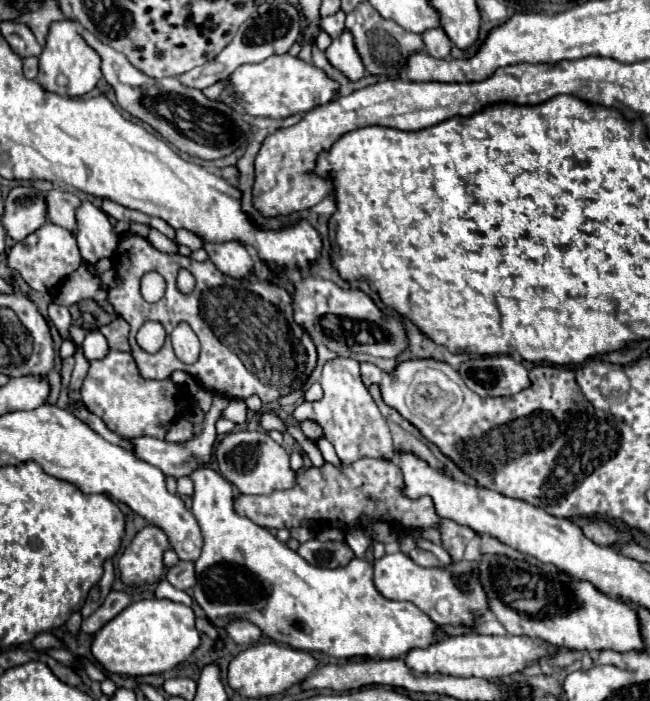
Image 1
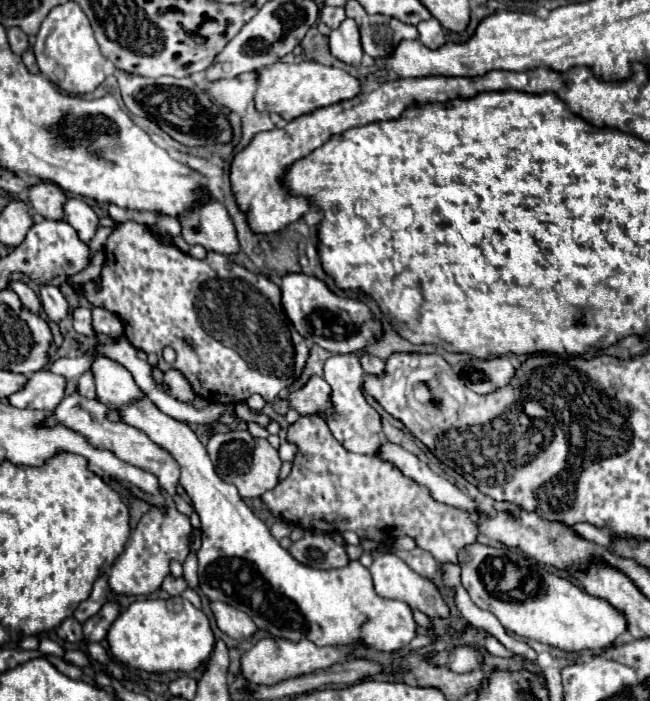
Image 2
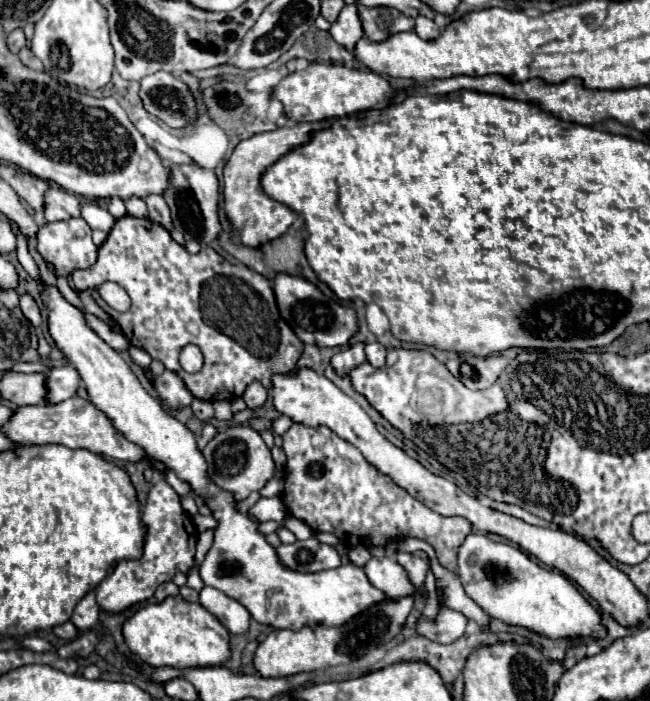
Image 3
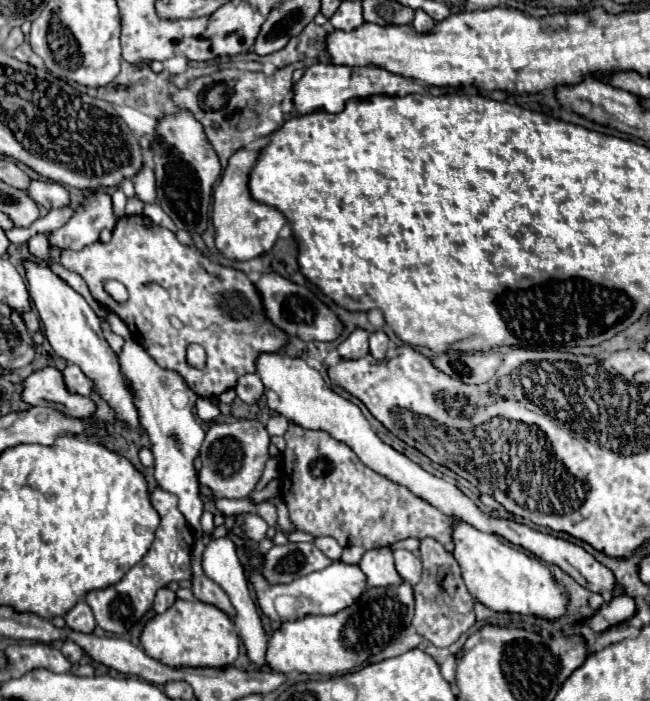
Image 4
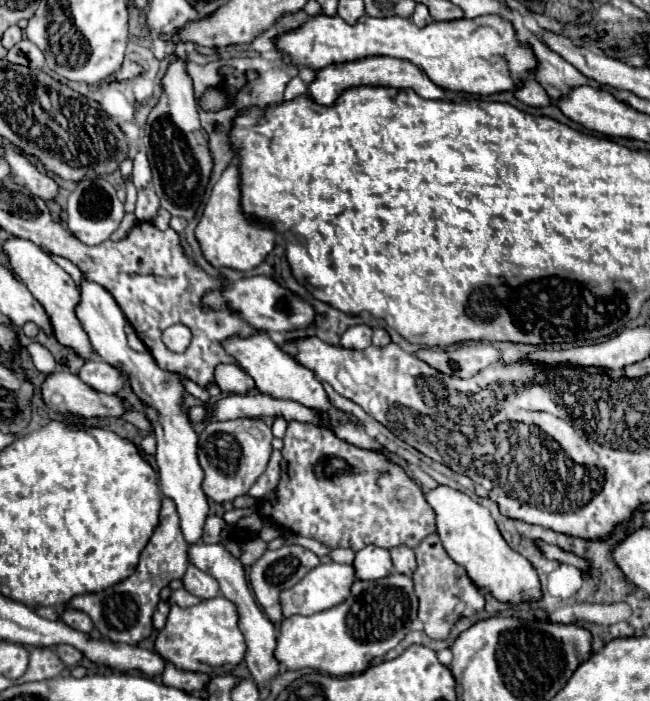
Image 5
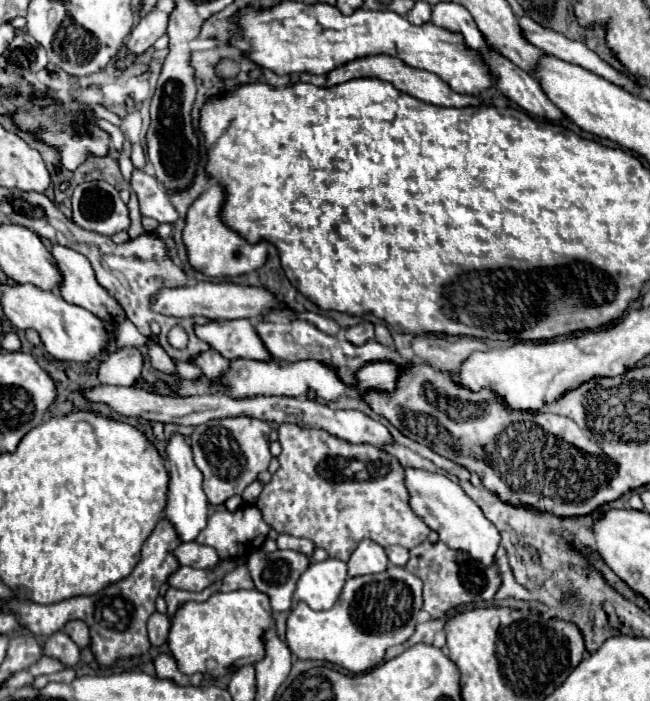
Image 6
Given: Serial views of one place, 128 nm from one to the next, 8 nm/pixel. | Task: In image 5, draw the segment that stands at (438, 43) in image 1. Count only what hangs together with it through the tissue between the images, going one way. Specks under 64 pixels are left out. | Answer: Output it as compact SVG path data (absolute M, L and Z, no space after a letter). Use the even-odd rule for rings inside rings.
M418 4L418 6L416 6L416 12L414 12L414 16L412 16L412 22L414 22L418 28L424 28L424 26L428 26L428 24L434 22L434 20L432 20L428 8L426 8L424 4Z

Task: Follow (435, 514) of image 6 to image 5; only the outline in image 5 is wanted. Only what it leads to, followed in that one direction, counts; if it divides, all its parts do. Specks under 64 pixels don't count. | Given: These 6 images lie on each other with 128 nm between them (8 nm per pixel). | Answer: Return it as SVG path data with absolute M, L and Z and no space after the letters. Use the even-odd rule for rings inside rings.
M438 486L436 490L426 492L428 504L436 512L438 536L448 552L448 556L466 568L468 578L486 594L492 594L498 602L520 604L520 602L536 602L542 598L540 578L532 564L514 552L506 540L500 536L494 518L490 512L474 502L464 492L452 490L448 486Z

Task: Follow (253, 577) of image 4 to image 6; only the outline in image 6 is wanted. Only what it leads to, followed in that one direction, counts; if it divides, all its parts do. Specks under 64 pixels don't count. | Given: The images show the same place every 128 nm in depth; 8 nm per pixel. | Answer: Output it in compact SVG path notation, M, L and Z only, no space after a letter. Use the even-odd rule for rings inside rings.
M328 558L324 562L312 562L300 576L292 600L306 602L312 610L328 610L338 600L346 578L346 562L342 560Z

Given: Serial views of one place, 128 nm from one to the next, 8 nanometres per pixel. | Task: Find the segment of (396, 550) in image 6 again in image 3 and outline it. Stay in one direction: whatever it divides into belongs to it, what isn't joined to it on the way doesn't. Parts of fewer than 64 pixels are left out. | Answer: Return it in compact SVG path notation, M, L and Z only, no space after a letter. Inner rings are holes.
M408 552L396 554L396 560L398 560L400 566L404 566L404 570L408 572L412 584L420 588L424 584L424 578L426 578L428 570L430 570L430 562L422 556L418 556L418 554L408 554Z

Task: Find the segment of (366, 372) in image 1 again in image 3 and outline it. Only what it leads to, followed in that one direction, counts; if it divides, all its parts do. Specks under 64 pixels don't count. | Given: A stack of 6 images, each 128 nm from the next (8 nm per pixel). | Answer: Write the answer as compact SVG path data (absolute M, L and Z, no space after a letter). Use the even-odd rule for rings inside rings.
M378 342L366 344L366 360L374 368L382 368L386 364L386 348L382 344L378 344Z

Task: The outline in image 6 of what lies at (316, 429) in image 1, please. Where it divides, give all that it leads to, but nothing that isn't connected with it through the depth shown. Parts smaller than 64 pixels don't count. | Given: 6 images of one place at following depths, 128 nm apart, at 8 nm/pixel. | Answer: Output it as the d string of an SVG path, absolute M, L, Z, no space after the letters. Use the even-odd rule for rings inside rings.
M280 424L278 434L278 440L282 444L282 454L278 456L280 468L264 486L256 502L264 516L264 522L278 534L308 538L318 548L324 548L330 558L344 562L364 538L374 540L384 548L400 544L408 550L426 540L430 528L424 524L424 520L420 520L420 516L412 512L408 504L408 488L404 484L404 466L394 456L372 444L350 444L324 430L300 428L296 424Z

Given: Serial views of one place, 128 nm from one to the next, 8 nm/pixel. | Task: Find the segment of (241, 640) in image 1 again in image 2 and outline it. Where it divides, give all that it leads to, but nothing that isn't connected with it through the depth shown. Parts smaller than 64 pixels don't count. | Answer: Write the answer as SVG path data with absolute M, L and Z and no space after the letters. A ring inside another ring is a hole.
M212 602L210 604L218 622L218 628L228 634L234 640L244 640L250 638L256 632L256 624L250 620L248 614L244 614L242 610L222 604L222 602Z

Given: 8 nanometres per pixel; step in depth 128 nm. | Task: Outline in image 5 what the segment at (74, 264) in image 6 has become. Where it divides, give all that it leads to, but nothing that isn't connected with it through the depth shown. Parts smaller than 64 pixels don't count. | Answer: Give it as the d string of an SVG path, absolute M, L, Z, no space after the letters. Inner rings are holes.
M82 280L80 286L80 304L76 308L84 330L90 336L94 352L100 360L112 364L130 384L132 392L140 400L148 422L152 424L152 436L156 438L156 464L158 464L158 484L164 496L176 502L180 514L182 534L188 544L196 544L202 538L204 522L208 518L208 500L200 488L204 472L198 464L198 434L194 424L188 420L188 414L182 408L184 400L184 382L176 372L158 368L154 358L148 352L136 352L126 344L126 318L108 290L100 284Z

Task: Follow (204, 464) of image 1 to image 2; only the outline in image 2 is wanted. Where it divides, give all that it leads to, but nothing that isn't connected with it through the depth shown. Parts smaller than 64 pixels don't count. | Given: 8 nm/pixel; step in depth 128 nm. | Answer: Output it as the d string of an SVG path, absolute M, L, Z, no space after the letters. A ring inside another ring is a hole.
M78 392L70 394L70 396L64 396L62 402L58 404L58 408L52 412L52 416L46 420L48 426L54 426L54 424L64 424L76 432L80 432L82 436L86 436L96 448L104 448L104 450L112 450L120 460L124 462L130 462L134 466L140 466L148 472L154 472L160 480L160 486L170 494L174 496L176 494L176 484L178 484L178 478L180 478L180 466L178 462L172 458L172 454L164 448L160 448L158 444L154 444L144 432L140 432L138 428L132 428L124 422L110 422L106 418L106 412L108 408L104 404L100 404L98 400L90 400L90 398L84 398L80 396Z

